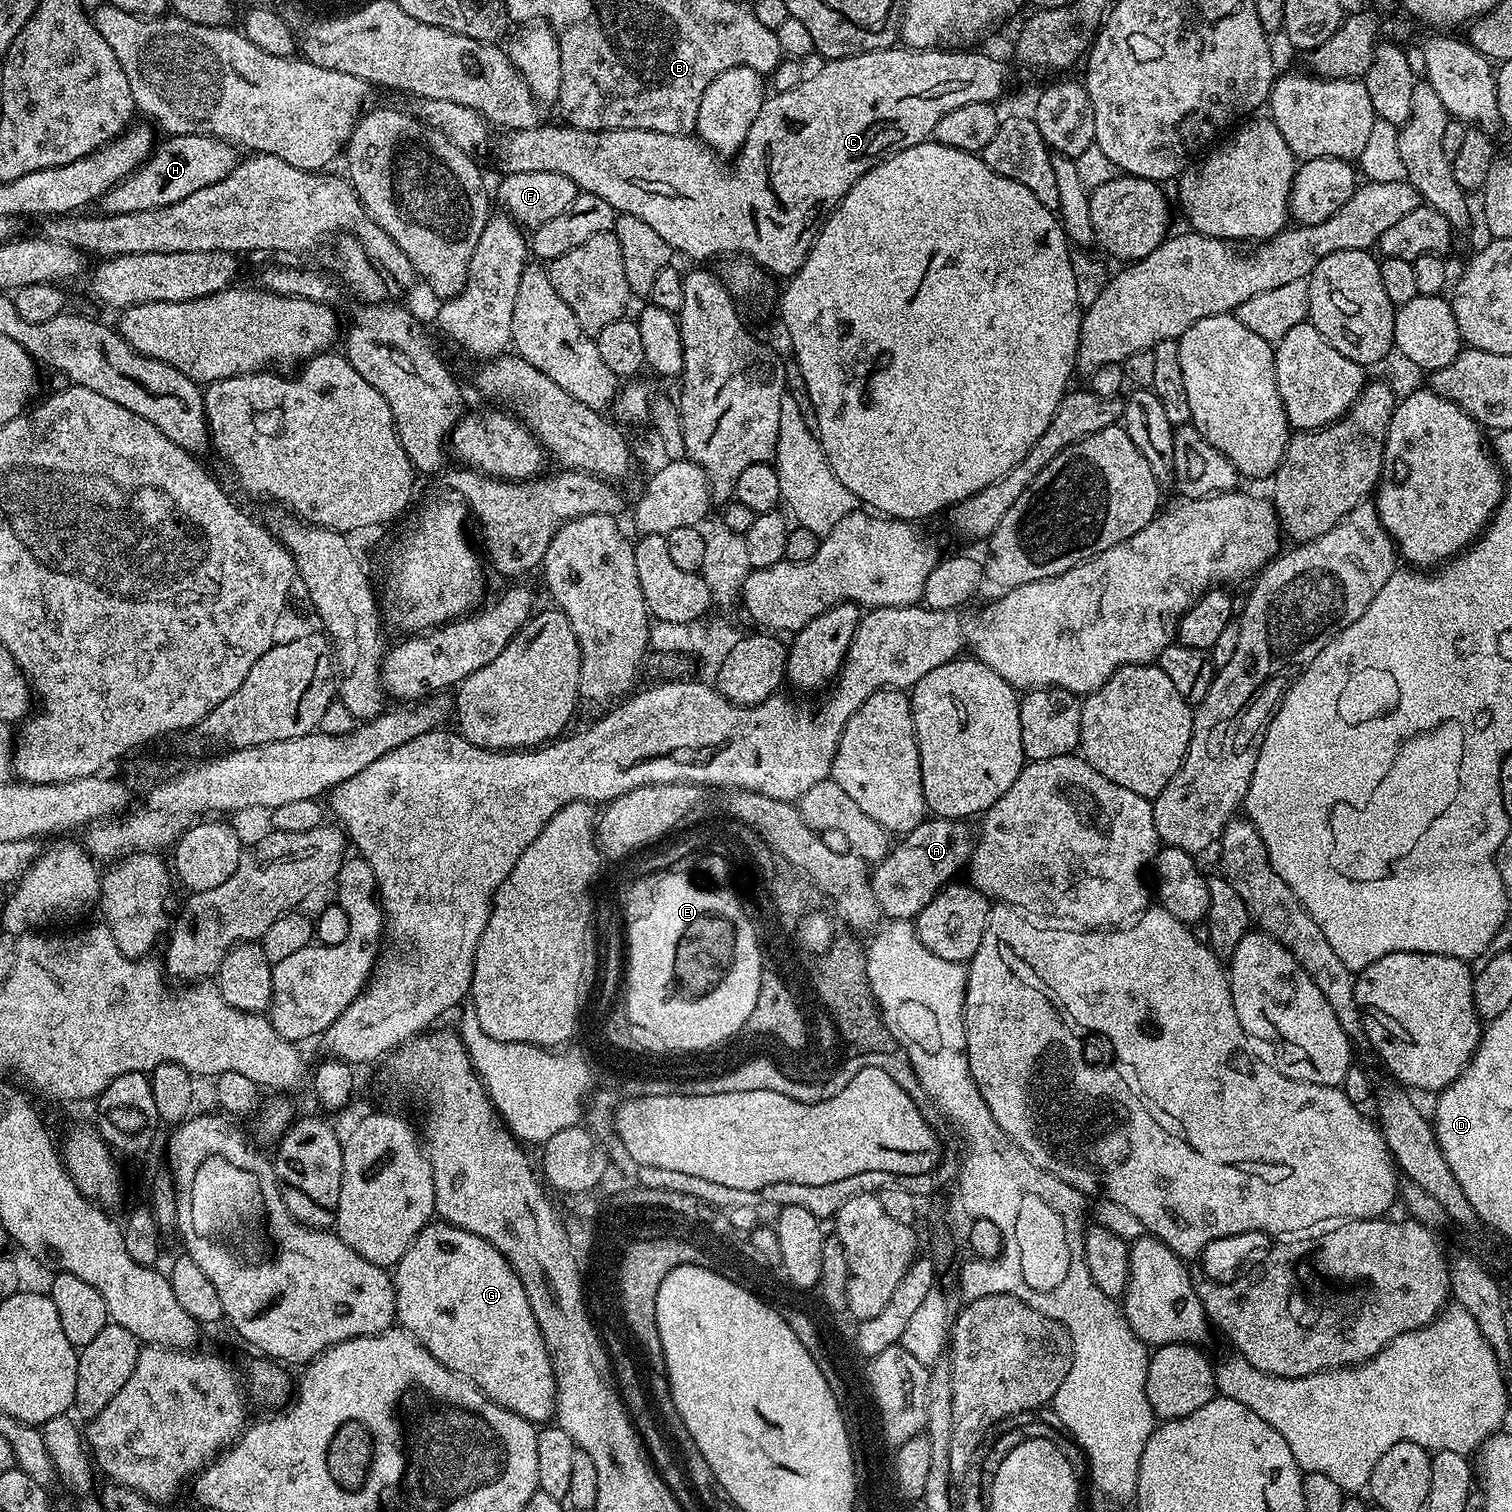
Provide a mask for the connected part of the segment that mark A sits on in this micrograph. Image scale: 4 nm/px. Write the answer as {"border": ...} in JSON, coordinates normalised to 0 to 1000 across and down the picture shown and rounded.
{"border":[[[612,541],[604,549],[597,551],[598,556],[576,575],[577,593],[585,606],[603,609],[619,590],[640,575],[643,568],[644,550],[639,546],[638,542]]]}

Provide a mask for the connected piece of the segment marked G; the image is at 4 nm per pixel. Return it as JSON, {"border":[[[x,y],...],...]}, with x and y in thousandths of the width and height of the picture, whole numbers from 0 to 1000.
{"border":[[[284,809],[261,837],[261,849],[264,878],[284,893],[292,903],[312,913],[329,930],[355,943],[366,938],[368,933],[368,909],[365,905],[365,897],[353,872],[353,866],[343,842],[339,839],[338,835],[326,823],[302,810]]]}

